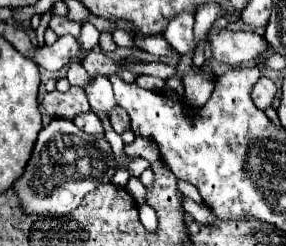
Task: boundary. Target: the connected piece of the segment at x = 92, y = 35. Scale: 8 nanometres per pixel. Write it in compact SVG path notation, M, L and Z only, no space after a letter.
M86 22L86 24L82 24L82 32L76 40L78 40L82 50L92 50L98 44L98 36L100 36L100 32L92 24Z

